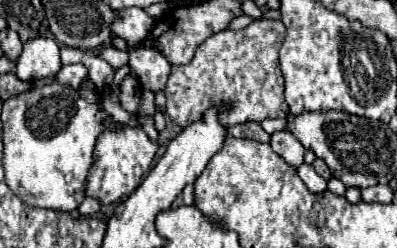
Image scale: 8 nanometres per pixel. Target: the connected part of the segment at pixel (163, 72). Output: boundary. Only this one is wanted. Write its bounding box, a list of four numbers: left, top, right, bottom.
[130,47,172,93]

